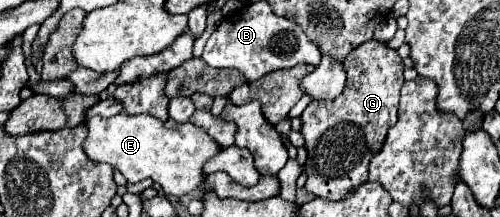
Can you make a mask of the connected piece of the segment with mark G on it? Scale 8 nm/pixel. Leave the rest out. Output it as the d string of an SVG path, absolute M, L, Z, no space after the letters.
M370 40L364 42L362 46L356 46L346 56L344 66L348 74L344 92L334 100L312 100L302 112L302 136L306 140L304 146L308 152L308 160L304 164L304 172L308 180L304 188L310 194L328 200L344 200L350 192L354 192L358 186L362 186L368 180L370 160L374 154L378 154L378 150L382 150L388 128L394 126L398 120L398 100L400 100L400 88L404 84L402 58L396 54L396 50L386 48L378 40Z

